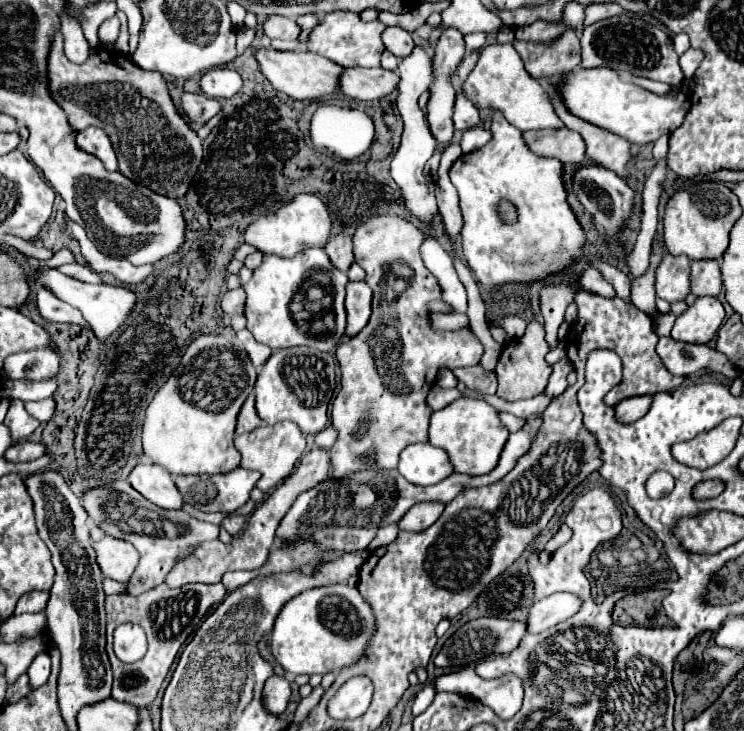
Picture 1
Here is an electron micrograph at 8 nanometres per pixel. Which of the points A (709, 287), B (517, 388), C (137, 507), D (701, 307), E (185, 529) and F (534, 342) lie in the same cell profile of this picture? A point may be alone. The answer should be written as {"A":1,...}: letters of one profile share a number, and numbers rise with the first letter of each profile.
{"A":1,"B":2,"C":3,"D":4,"E":3,"F":2}

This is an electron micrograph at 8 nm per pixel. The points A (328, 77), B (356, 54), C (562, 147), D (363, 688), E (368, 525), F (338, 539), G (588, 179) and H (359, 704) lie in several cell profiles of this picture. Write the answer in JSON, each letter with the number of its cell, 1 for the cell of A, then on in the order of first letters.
{"A":1,"B":2,"C":3,"D":4,"E":5,"F":5,"G":6,"H":4}

